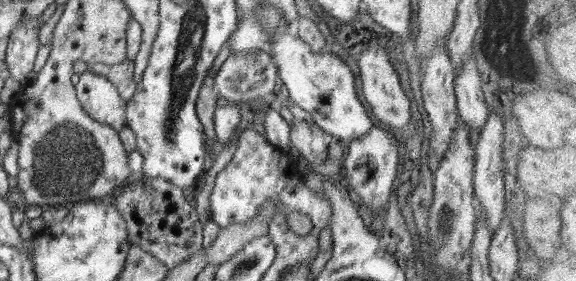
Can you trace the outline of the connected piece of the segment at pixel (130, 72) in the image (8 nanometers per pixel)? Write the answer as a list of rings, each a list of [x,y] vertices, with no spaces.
[[[133,62],[106,65],[105,63],[89,64],[88,71],[109,79],[118,90],[120,97],[128,102],[133,98],[137,83],[134,81],[135,65]]]

